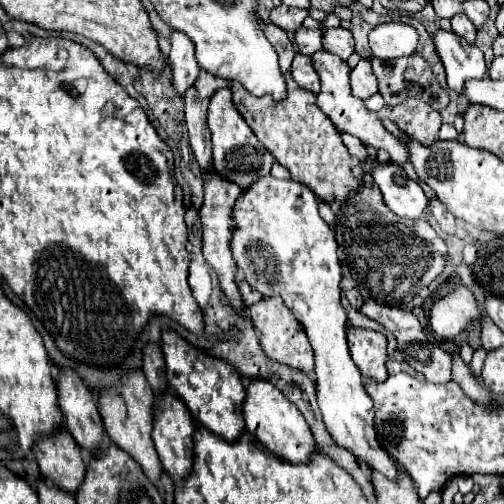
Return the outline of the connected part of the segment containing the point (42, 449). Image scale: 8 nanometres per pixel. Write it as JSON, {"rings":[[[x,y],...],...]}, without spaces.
{"rings":[[[66,430],[56,438],[40,440],[34,446],[34,456],[46,480],[76,496],[86,474],[86,462],[82,458],[80,446],[72,440],[72,436],[68,436]]]}

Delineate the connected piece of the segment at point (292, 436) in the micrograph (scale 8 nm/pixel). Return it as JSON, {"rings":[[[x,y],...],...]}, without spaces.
{"rings":[[[254,378],[246,390],[246,400],[244,400],[242,412],[244,412],[244,420],[246,420],[246,430],[252,436],[256,436],[272,454],[276,454],[292,464],[306,464],[310,460],[310,456],[314,452],[318,452],[314,436],[312,436],[304,416],[288,398],[284,398],[284,394],[274,384],[264,382],[262,378],[260,380]]]}

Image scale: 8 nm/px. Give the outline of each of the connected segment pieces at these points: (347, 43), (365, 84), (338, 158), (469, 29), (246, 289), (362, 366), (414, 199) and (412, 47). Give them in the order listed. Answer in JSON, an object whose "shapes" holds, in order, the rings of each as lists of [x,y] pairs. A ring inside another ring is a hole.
{"shapes":[[[[342,26],[326,30],[324,36],[322,36],[322,44],[324,44],[324,50],[336,54],[342,60],[348,60],[348,56],[354,52],[352,32],[346,30],[346,28],[342,28]]],[[[360,58],[356,68],[352,68],[350,84],[352,84],[352,94],[360,100],[366,100],[368,96],[378,92],[378,80],[372,72],[370,58]]],[[[260,20],[260,24],[264,24],[264,34],[268,36],[270,44],[276,48],[280,56],[280,66],[286,66],[288,96],[276,102],[272,100],[272,96],[260,96],[260,98],[252,96],[242,84],[230,84],[232,102],[236,110],[242,114],[242,118],[248,122],[248,126],[254,130],[258,140],[264,144],[264,148],[274,154],[278,164],[290,170],[292,180],[308,186],[320,200],[328,204],[332,202],[332,198],[342,202],[348,198],[350,192],[356,192],[362,186],[362,182],[352,176],[352,166],[350,166],[352,162],[350,162],[348,148],[344,146],[336,126],[318,108],[316,96],[312,92],[306,92],[294,82],[290,74],[290,64],[296,52],[288,34],[274,24],[266,24],[264,20]]],[[[456,14],[456,16],[450,18],[450,24],[452,24],[452,30],[454,30],[458,36],[464,36],[470,44],[474,42],[478,30],[476,30],[474,24],[468,20],[468,16],[464,16],[464,14]]],[[[242,280],[238,288],[240,288],[240,292],[242,292],[242,298],[244,298],[244,302],[246,302],[248,306],[252,306],[254,302],[258,302],[258,300],[262,298],[262,296],[260,296],[260,292],[256,292],[256,290],[254,290],[254,288],[252,288],[252,286],[246,282],[246,280]]],[[[348,326],[348,348],[354,364],[364,378],[374,378],[378,382],[386,380],[386,336],[376,330],[364,330]]],[[[382,164],[372,170],[374,182],[380,186],[384,194],[386,206],[400,218],[420,220],[424,208],[428,206],[428,198],[424,190],[406,176],[406,172],[394,164]]],[[[404,22],[380,24],[370,32],[372,56],[382,60],[410,56],[416,52],[416,46],[418,46],[418,32],[414,26]]]]}

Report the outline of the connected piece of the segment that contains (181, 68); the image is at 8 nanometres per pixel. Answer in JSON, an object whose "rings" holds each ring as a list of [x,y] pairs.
{"rings":[[[172,32],[170,36],[172,50],[168,54],[168,62],[172,68],[172,86],[176,88],[178,96],[184,98],[184,92],[194,84],[198,78],[200,66],[196,64],[194,44],[182,32]]]}

